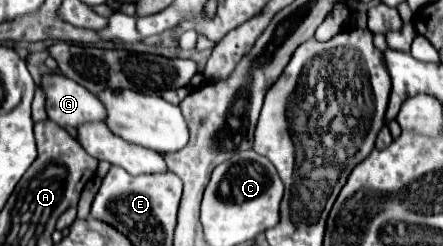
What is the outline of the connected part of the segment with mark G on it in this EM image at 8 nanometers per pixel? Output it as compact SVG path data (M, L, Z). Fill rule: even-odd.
M46 74L42 78L46 92L48 118L58 126L78 128L88 122L106 122L106 108L102 100L90 94L84 86L70 82L62 74Z

